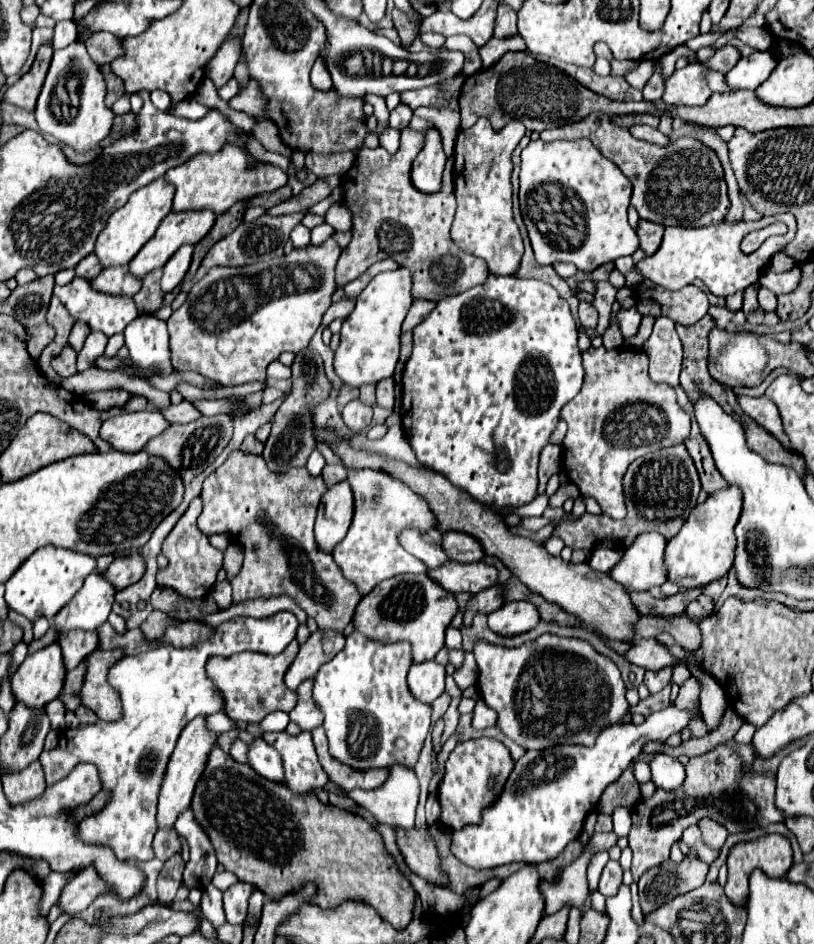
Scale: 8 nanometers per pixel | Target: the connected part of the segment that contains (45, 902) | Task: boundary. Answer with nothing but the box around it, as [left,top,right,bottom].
[42,873,72,915]

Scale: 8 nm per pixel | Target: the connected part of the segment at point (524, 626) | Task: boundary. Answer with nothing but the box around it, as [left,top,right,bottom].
[488,601,540,635]

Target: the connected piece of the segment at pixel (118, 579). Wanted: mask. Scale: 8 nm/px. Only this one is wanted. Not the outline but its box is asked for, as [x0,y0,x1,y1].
[102,551,144,589]

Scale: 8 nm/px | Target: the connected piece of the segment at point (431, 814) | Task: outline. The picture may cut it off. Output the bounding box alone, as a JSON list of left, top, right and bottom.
[426,795,440,825]

